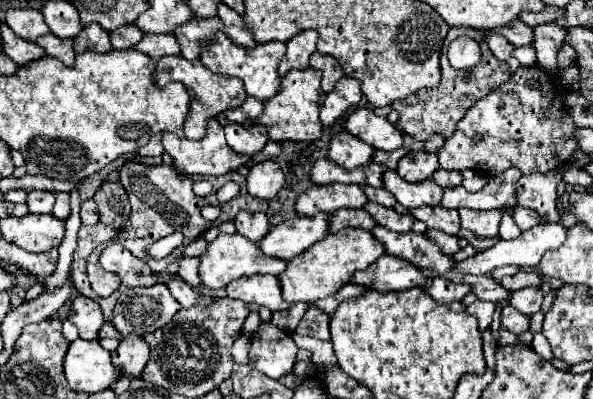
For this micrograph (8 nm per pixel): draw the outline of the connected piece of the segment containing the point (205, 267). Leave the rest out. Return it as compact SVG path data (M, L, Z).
M219 234L213 242L207 244L207 250L201 254L201 264L199 264L199 278L201 284L209 290L225 288L229 282L245 278L245 276L255 276L255 274L281 274L287 266L285 260L279 258L269 258L265 256L255 242L249 238L243 238L241 234Z

